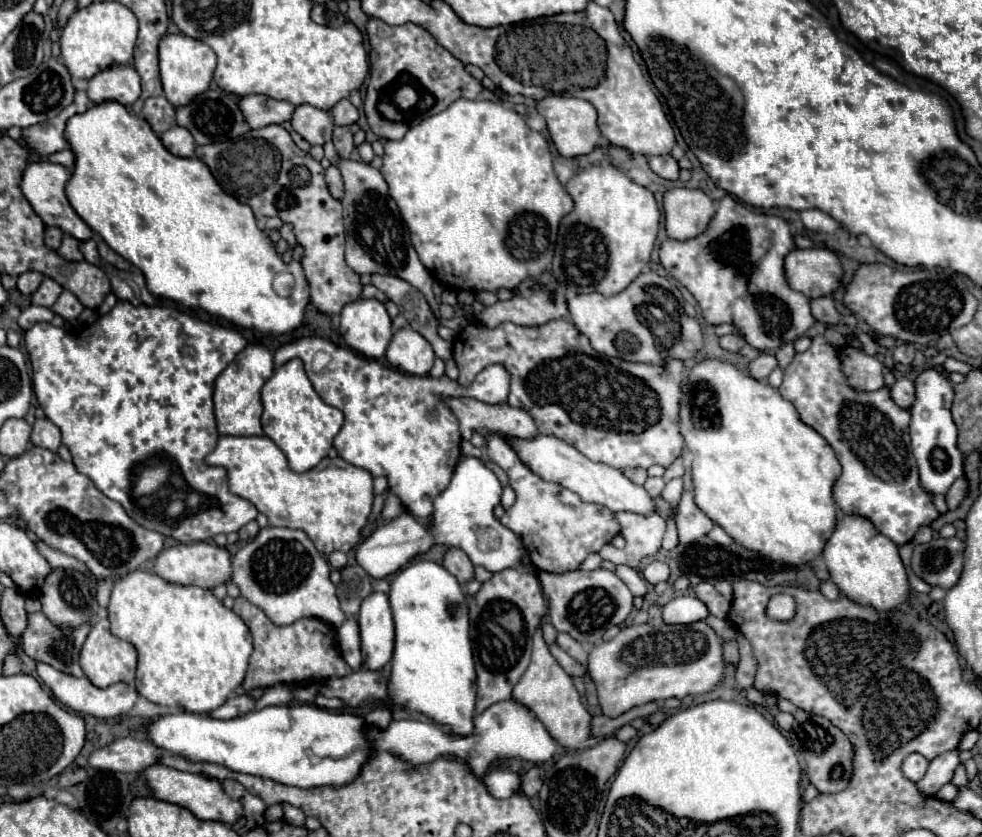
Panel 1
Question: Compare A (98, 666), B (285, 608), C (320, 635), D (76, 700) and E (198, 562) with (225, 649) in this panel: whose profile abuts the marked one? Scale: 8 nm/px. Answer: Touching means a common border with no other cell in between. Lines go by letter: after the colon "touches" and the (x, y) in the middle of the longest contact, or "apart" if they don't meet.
A: touches (128, 642)
B: apart
C: touches (252, 641)
D: touches (136, 690)
E: touches (177, 582)

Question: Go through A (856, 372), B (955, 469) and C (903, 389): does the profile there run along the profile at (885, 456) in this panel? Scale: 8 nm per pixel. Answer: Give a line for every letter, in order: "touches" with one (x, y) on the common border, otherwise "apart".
A: touches (848, 383)
B: touches (917, 466)
C: touches (895, 402)

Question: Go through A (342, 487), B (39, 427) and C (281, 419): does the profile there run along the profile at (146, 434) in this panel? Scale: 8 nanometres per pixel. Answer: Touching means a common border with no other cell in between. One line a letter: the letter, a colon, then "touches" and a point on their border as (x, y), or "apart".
A: touches (227, 478)
B: touches (56, 426)
C: apart

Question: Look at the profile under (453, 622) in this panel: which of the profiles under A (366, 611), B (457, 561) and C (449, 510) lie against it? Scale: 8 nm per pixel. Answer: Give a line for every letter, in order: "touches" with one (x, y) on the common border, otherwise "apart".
A: touches (394, 628)
B: touches (451, 574)
C: touches (403, 568)

